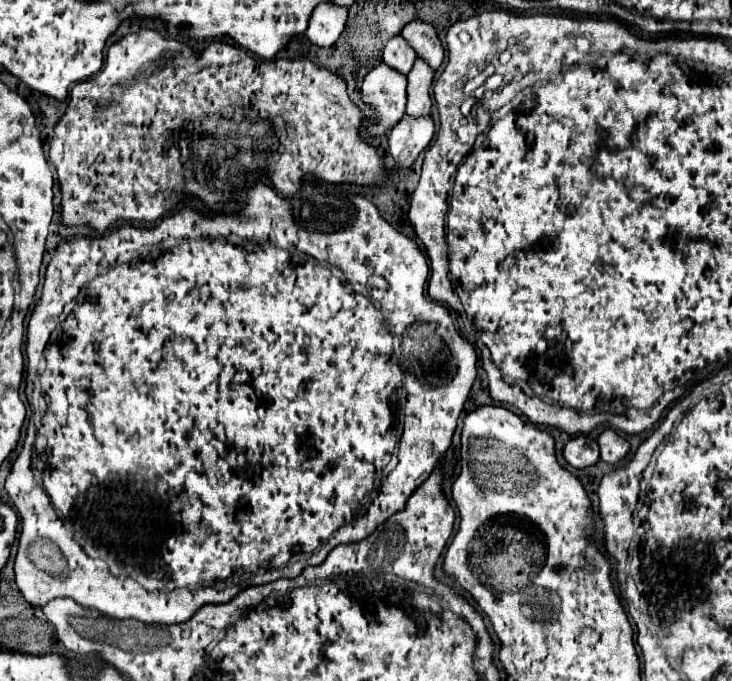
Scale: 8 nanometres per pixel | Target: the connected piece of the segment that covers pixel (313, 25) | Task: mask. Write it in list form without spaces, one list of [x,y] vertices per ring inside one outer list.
[[[319,4],[319,8],[315,8],[315,12],[311,14],[305,36],[311,44],[329,48],[341,36],[345,20],[347,20],[347,8],[335,8],[335,4]]]

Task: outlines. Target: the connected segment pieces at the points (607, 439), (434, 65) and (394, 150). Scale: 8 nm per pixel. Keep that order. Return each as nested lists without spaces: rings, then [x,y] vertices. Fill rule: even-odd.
[[[611,428],[601,432],[597,442],[599,442],[599,448],[601,448],[601,460],[605,460],[609,464],[621,462],[629,454],[629,450],[631,450],[629,442],[619,432],[615,432]]]
[[[421,20],[409,22],[401,36],[405,42],[417,52],[417,58],[421,58],[425,64],[429,64],[431,70],[437,70],[443,62],[443,46],[437,38],[437,32],[431,24],[425,24]]]
[[[403,116],[403,120],[389,132],[389,154],[395,158],[397,166],[409,168],[431,142],[433,132],[435,128],[431,116],[423,116],[423,120]]]

